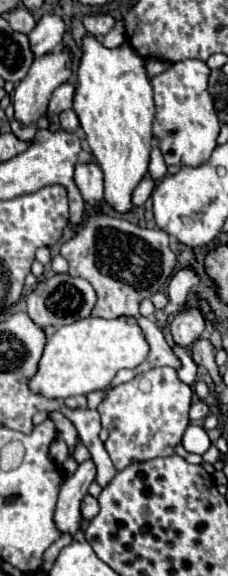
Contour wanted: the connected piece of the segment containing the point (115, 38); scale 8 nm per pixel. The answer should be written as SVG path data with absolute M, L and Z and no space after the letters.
M123 18L115 22L115 26L111 28L111 32L107 36L103 36L103 44L107 48L117 48L119 44L125 42L125 26L123 26Z

